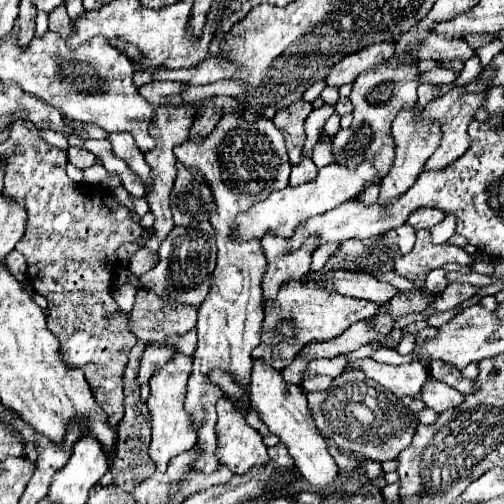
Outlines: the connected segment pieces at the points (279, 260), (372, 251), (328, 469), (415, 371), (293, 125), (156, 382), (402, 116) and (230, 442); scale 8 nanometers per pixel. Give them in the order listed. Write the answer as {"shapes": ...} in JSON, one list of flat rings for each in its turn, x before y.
{"shapes":[[[266,234,262,238,262,250,266,256,266,272,262,280,262,290,264,298,272,300,276,298,276,290,284,282,290,280,302,280,310,272,310,258,316,246,316,238,308,238,304,246,296,252,286,252,286,238]],[[404,224,400,228,388,230,388,234,382,234,382,238,376,244,366,244,366,240,342,242,338,252,324,264,324,268,310,272,306,280,312,280,312,282,322,280,324,274,336,270,342,260,354,262,356,272,364,272,372,276,394,270,394,262,412,250,414,238,416,238,414,228]],[[254,360,254,368,252,368,250,410,260,412,260,418,272,430,272,434,276,434,280,442,288,448,298,472,308,484,312,484,316,490,324,490,326,486,338,480,340,468,336,466,332,454,328,452,326,438,316,430,316,422,306,406,306,398,302,390,296,384,286,382,278,370,274,370,262,360]],[[356,360,346,370,360,368,368,378,384,386,399,398,416,396,422,384,428,380,428,372,420,362,408,362,400,366,381,364,375,360]],[[300,100,300,102,292,102,292,106,286,106,284,110,278,110,278,114,272,118,276,128,286,138,286,150,292,164,298,164,302,160,302,146,306,140,304,122,310,112,312,112,312,104]],[[176,354,158,374,150,378,150,398,148,408,152,414,152,442,150,442,150,458,154,466,164,472,168,460,180,452,190,450,196,444,196,428,190,426,188,414,184,412,184,398,186,398,186,382,192,370,192,360,184,354]],[[404,108,396,116,396,120,392,124,392,136,394,136,394,150,396,150,396,154,394,154,394,164,392,164,390,174,380,182,378,204,382,208,388,208,388,204,392,200,396,200,400,194,404,194,416,182,416,178,420,176,426,160,438,148,442,132,440,132,440,122,428,122,428,120,420,122,420,112,416,108]],[[228,400,216,404,218,410,218,448,216,458,220,464,228,466,232,474,246,474,254,466,268,464,268,452,254,428,248,428,244,416]]]}

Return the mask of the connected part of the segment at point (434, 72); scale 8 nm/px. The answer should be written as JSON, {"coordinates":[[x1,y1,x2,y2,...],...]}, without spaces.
{"coordinates":[[432,68,432,70,420,74,420,84,426,84,426,82,430,82,430,84,450,84,450,82,454,82,456,78,458,78,458,74,452,72,452,70]]}

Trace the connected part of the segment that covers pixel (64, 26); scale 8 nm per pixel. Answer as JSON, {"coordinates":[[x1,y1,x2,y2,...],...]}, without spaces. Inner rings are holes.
{"coordinates":[[60,4,56,10,52,10,52,14,50,14,50,30,52,32,56,32,56,34,60,34,62,38,66,38,66,36,70,36,68,32,70,32,70,16,67,14,66,6,64,4]]}

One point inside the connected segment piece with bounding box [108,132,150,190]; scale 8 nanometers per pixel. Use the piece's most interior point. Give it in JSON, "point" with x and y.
{"point":[123,144]}

